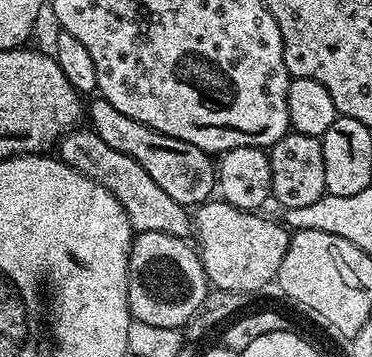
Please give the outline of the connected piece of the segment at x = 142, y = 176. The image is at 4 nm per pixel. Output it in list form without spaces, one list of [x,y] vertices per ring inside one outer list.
[[[91,128],[69,130],[61,135],[61,141],[55,147],[61,161],[73,166],[83,176],[95,180],[95,184],[103,184],[119,204],[123,204],[123,212],[127,212],[127,220],[137,232],[163,232],[167,236],[185,238],[191,230],[191,214],[186,207],[180,206],[147,172],[143,172],[143,164],[131,160],[131,156],[123,156],[123,152],[115,152],[111,144],[103,144],[99,136]]]

